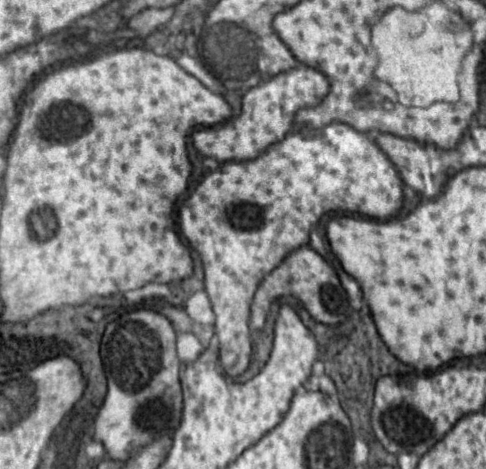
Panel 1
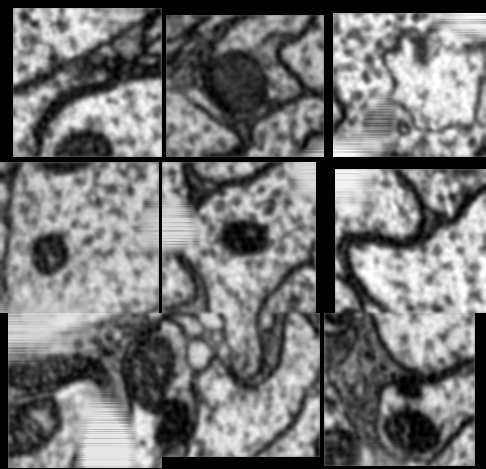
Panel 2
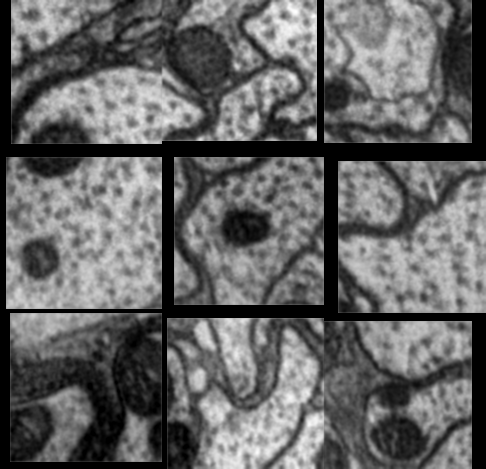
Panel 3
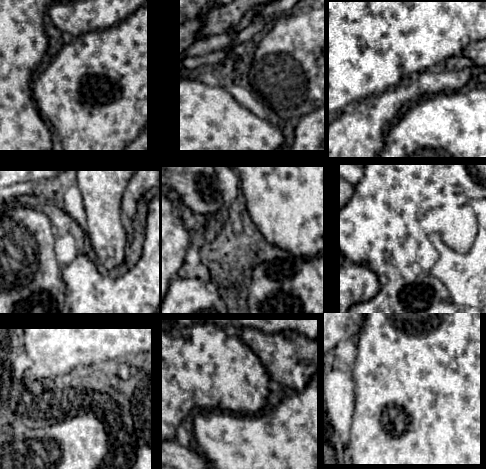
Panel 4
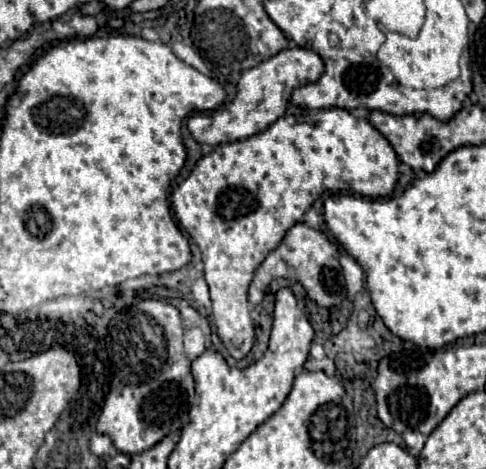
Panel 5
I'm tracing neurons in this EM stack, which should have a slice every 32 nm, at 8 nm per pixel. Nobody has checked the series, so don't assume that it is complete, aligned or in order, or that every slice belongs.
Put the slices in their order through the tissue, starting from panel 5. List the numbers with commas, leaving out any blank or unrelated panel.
5, 4, 3, 2, 1

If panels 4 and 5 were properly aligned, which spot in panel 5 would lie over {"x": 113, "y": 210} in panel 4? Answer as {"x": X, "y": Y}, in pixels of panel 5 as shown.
{"x": 241, "y": 301}

